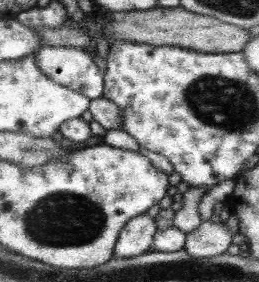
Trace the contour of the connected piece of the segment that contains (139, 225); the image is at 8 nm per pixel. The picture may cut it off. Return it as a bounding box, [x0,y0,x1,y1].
[113,213,156,258]

